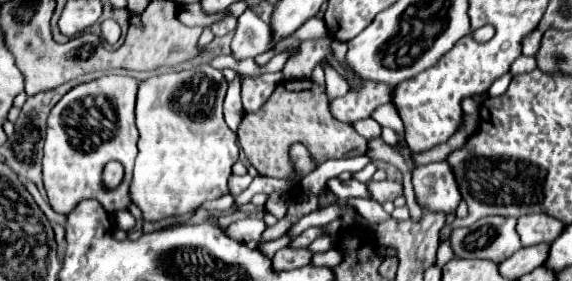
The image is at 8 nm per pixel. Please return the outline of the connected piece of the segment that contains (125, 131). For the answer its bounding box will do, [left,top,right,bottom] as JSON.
[43,75,139,215]

